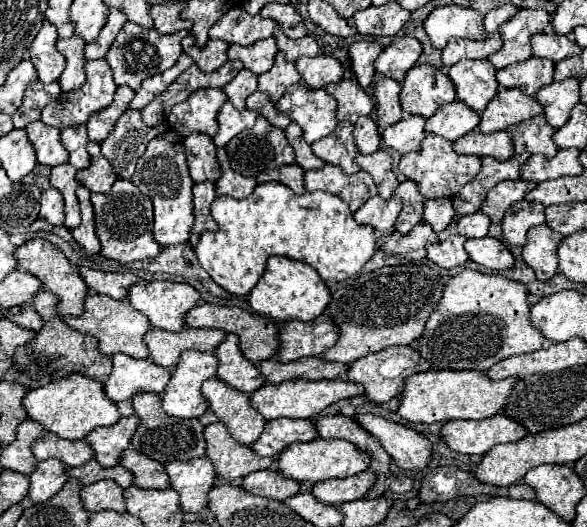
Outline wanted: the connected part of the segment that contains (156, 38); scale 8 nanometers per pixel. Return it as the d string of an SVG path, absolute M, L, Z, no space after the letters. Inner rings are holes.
M128 21L122 31L118 33L118 37L114 39L110 51L106 53L106 61L114 71L114 81L116 85L128 85L134 91L140 89L140 83L146 77L154 77L158 73L164 73L166 69L170 69L176 59L182 53L182 45L180 41L188 35L188 31L180 31L180 33L170 33L170 35L162 35L156 29L140 29L140 25Z

